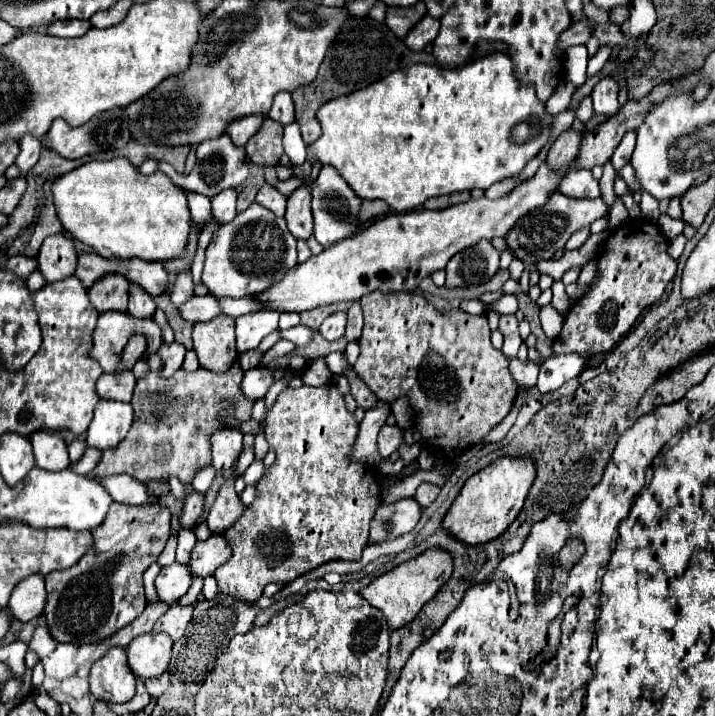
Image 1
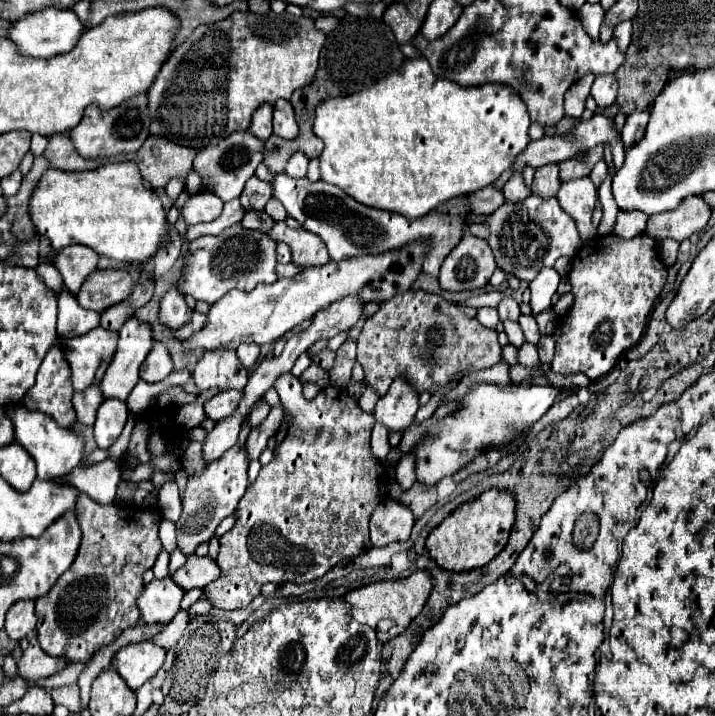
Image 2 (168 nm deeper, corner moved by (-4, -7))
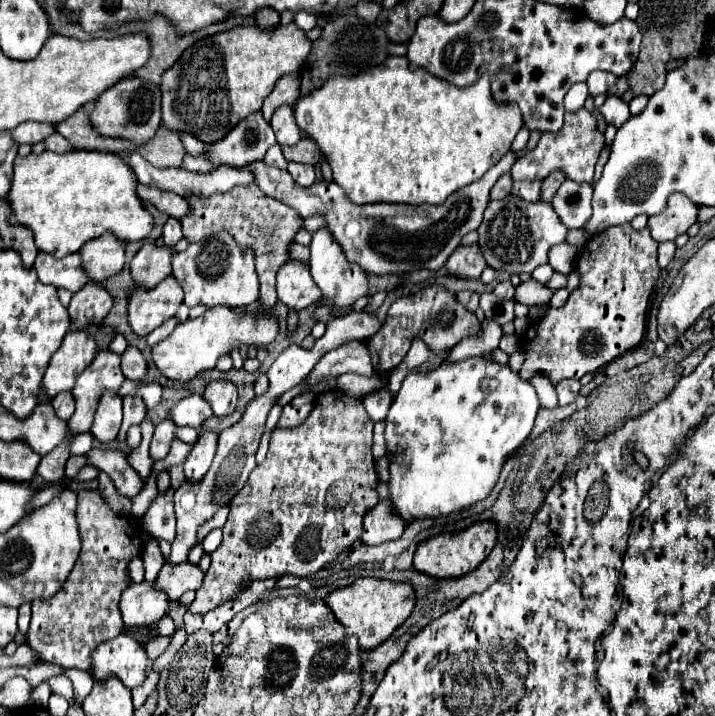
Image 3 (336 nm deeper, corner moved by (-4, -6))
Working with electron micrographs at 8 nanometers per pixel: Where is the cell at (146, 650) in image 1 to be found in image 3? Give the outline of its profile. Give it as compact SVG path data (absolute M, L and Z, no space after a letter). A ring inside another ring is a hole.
M118 634L116 638L100 644L92 654L94 680L118 676L130 690L144 682L148 664L150 658L146 648L128 634Z

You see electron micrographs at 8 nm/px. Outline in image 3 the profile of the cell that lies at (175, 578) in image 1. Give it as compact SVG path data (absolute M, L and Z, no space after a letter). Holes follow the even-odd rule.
M150 582L130 584L120 600L126 626L150 626L158 622L168 608L168 594L164 594L164 590L156 590L156 586Z

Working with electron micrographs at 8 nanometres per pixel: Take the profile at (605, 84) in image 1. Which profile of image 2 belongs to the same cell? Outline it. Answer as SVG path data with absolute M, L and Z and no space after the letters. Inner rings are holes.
M598 75L592 83L592 97L598 103L598 109L606 109L616 101L618 83L614 75Z

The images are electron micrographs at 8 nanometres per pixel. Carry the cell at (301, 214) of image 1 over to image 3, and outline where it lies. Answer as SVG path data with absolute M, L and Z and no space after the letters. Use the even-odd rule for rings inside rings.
M292 260L286 262L278 274L278 300L284 302L292 310L302 310L320 298L320 290L312 282L312 274L308 270L308 262Z

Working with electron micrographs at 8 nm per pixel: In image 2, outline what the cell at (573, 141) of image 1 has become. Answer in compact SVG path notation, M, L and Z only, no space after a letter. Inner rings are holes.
M556 163L536 169L534 181L530 185L530 191L534 195L540 195L540 197L556 197L558 189L560 189L560 177L558 177L558 165Z

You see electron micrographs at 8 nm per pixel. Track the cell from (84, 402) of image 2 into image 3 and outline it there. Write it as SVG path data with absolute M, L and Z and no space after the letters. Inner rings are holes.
M64 392L64 394L56 394L56 398L52 400L52 406L54 406L56 414L60 414L60 418L68 420L68 418L72 418L72 414L76 410L76 400L72 398L70 392Z

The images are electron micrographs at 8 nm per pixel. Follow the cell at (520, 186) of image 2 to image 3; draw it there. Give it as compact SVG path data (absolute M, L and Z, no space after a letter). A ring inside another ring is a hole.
M582 108L574 114L566 114L562 130L542 134L538 146L532 152L528 152L526 156L516 160L510 176L514 182L524 182L524 180L534 180L534 178L546 178L550 172L560 168L566 172L566 176L570 180L592 182L594 166L596 166L596 160L598 160L602 148L604 148L604 134L598 132L594 114L590 114Z

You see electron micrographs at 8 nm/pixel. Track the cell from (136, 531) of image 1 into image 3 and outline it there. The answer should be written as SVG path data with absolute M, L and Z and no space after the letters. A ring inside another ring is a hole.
M98 490L78 492L76 520L82 540L80 556L68 576L68 582L64 582L58 594L48 600L32 602L32 622L26 642L44 662L88 670L94 648L124 630L120 596L130 586L130 560L142 556L144 532L142 526L130 516L116 514Z

